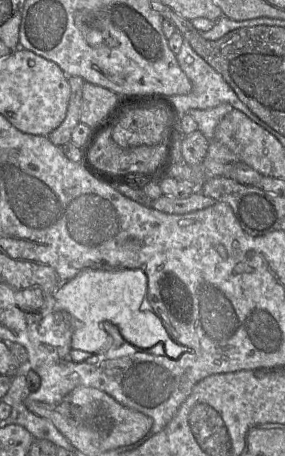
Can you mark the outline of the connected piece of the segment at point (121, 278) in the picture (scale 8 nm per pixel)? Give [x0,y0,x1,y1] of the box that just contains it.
[55,269,171,354]

